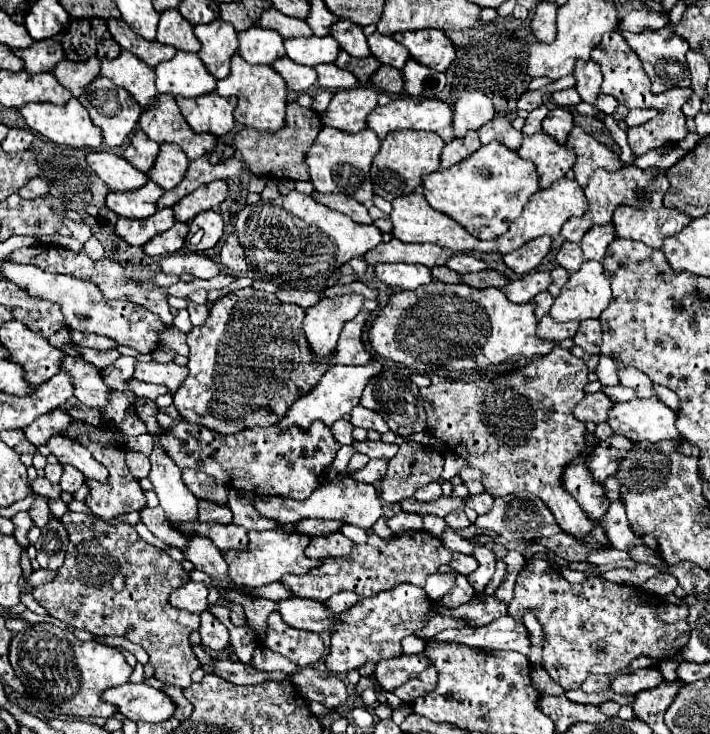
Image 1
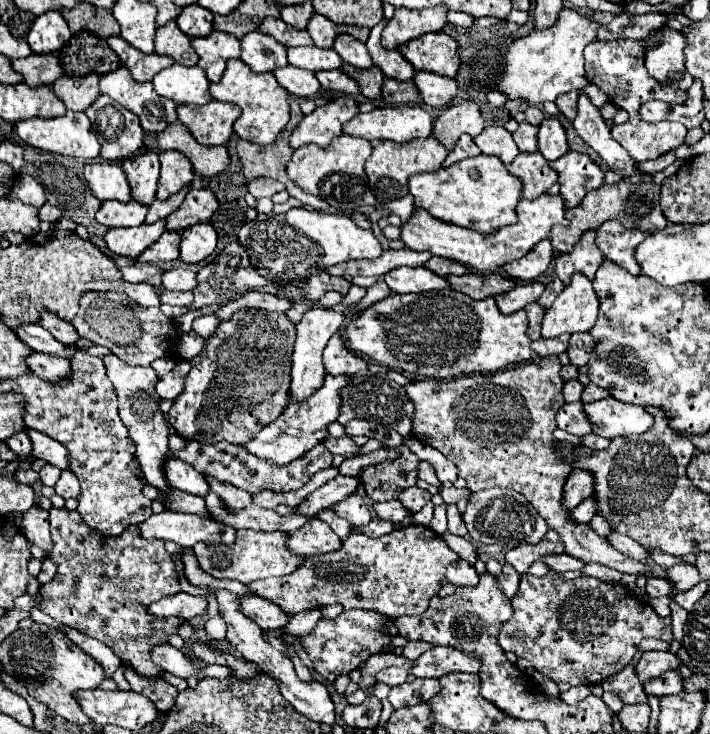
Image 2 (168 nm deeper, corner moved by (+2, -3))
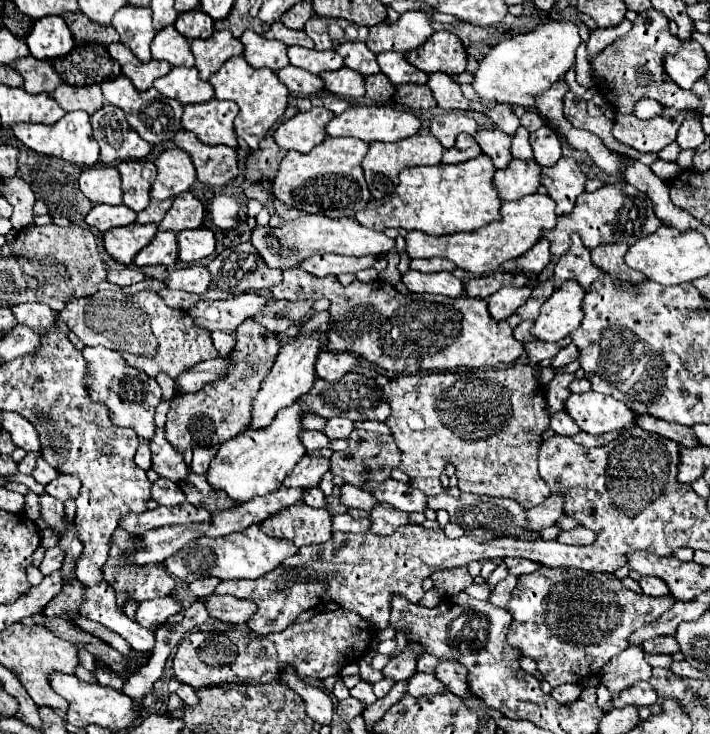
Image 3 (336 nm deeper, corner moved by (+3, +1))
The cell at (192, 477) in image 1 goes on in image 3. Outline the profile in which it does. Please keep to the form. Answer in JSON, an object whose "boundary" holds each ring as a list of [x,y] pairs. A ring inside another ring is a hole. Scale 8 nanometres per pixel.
{"boundary":[[[156,428],[156,434],[150,440],[152,450],[152,470],[168,478],[172,482],[180,482],[188,474],[188,466],[184,464],[184,456],[172,448],[172,444],[164,438],[164,430]]]}

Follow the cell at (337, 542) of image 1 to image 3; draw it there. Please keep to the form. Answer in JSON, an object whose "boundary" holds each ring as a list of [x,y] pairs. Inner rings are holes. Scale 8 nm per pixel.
{"boundary":[[[304,502],[282,508],[260,524],[262,532],[276,538],[288,538],[298,548],[308,544],[322,544],[332,536],[332,516],[324,508],[310,508]]]}

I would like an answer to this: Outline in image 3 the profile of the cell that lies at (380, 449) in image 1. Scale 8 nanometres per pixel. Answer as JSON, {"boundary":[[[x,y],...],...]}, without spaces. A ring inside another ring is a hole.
{"boundary":[[[304,430],[302,432],[302,446],[306,450],[318,450],[318,448],[326,448],[330,444],[330,440],[326,440],[326,436],[320,430]]]}

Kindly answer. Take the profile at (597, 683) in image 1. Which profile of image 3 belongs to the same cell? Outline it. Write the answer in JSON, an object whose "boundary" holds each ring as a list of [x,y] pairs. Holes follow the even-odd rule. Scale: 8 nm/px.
{"boundary":[[[562,684],[558,688],[552,690],[552,698],[566,704],[566,702],[572,702],[572,700],[578,700],[580,698],[580,692],[584,690],[582,684]]]}

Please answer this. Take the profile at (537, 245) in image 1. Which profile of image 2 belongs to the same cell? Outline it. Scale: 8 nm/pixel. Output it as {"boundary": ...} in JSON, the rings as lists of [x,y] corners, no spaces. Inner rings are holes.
{"boundary":[[[543,240],[539,244],[535,244],[535,248],[531,248],[531,252],[527,252],[527,256],[519,258],[517,262],[509,262],[503,266],[503,270],[517,280],[535,280],[541,272],[547,270],[549,262],[553,256],[553,246],[549,240]]]}

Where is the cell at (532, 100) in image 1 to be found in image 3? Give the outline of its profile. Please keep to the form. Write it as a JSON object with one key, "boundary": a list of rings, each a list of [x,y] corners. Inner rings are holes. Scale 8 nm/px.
{"boundary":[[[526,112],[526,114],[520,118],[520,124],[522,124],[528,132],[536,132],[536,130],[544,124],[544,120],[542,120],[536,112]]]}

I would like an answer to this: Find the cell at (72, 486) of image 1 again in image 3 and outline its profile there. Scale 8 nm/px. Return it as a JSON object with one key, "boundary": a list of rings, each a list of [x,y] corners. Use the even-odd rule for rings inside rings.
{"boundary":[[[60,474],[56,480],[52,480],[46,488],[46,494],[58,498],[60,502],[66,502],[66,500],[74,500],[80,492],[80,480],[74,478],[74,476],[66,476],[66,474]]]}

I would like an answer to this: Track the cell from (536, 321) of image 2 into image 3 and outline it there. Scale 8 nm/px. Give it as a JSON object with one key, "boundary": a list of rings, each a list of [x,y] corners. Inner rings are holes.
{"boundary":[[[520,322],[520,324],[514,328],[514,338],[516,338],[518,342],[522,342],[522,344],[528,344],[528,340],[532,338],[532,334],[530,334],[532,324],[534,324],[534,322]]]}

